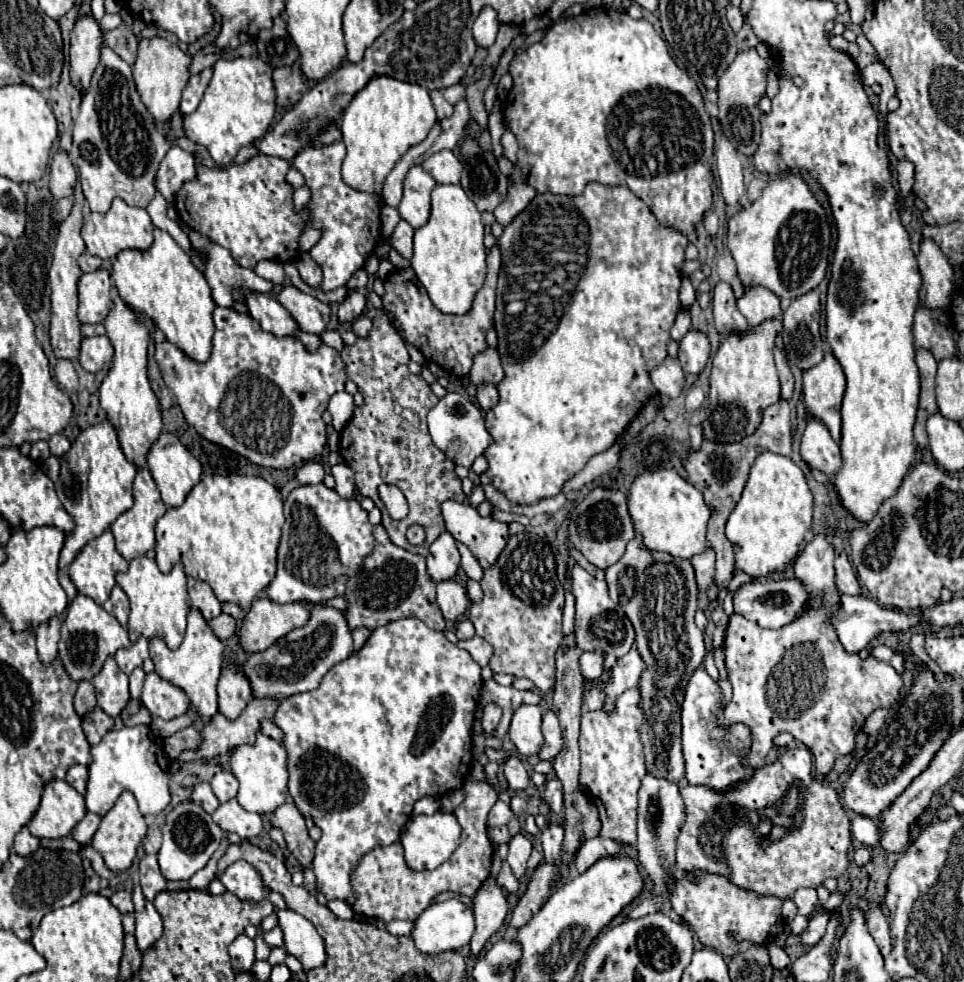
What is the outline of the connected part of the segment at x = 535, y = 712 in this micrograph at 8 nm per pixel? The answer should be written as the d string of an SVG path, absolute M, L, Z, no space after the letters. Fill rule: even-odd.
M520 705L514 711L508 737L512 739L518 753L530 757L536 755L538 749L542 749L544 737L540 731L540 721L542 721L542 709L538 705Z

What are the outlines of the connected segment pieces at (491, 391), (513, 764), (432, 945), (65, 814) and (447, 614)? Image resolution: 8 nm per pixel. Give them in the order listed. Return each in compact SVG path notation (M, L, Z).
M480 385L476 399L484 411L492 409L494 405L498 405L498 391L494 385Z
M508 757L504 761L504 775L508 779L510 789L514 789L514 791L522 791L530 783L528 769L526 769L526 765L518 757Z
M448 899L444 903L434 903L430 905L414 923L414 931L412 931L412 939L416 943L416 947L422 951L422 953L430 953L430 955L436 955L436 953L442 953L442 951L456 951L464 945L470 943L472 935L474 935L474 929L476 929L476 921L474 921L474 911L462 903L460 899Z
M52 781L44 787L40 807L28 829L38 839L62 839L86 815L84 797L66 781Z
M452 579L436 585L436 601L446 621L458 621L470 607L466 589Z

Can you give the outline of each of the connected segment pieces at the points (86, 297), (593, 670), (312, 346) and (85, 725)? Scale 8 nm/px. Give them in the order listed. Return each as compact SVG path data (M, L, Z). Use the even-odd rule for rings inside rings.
M98 269L92 273L84 273L78 283L80 295L80 309L78 319L80 323L102 323L110 309L110 275L106 269Z
M582 653L582 657L578 659L578 663L580 663L582 677L586 681L598 677L598 657L596 657L596 653Z
M303 331L297 333L297 338L304 343L308 351L315 351L322 344L322 339L318 335L309 334Z
M96 707L90 715L82 719L82 729L88 743L91 746L98 745L98 741L110 731L110 717L100 707Z

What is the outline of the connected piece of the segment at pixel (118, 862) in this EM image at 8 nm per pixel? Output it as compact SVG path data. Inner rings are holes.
M124 791L116 799L114 807L102 817L102 823L100 823L100 827L98 827L98 831L96 831L94 839L92 839L92 847L102 855L104 865L110 871L122 873L132 865L132 861L136 857L136 851L138 851L144 837L146 837L146 823L144 823L142 813L138 811L138 803L136 803L132 793Z

